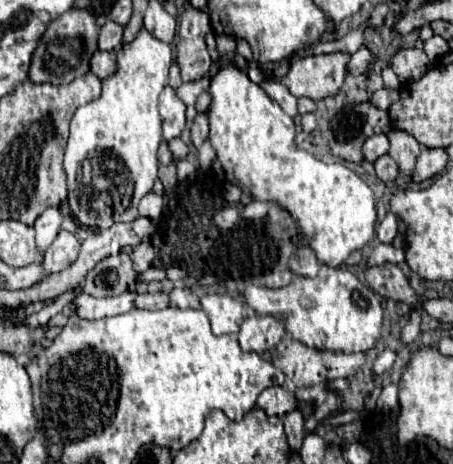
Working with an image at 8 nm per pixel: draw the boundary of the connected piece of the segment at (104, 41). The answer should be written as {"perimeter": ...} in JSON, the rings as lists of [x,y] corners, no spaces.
{"perimeter":[[[107,20],[105,26],[99,30],[99,50],[113,52],[123,42],[123,26],[115,24],[113,20]]]}

